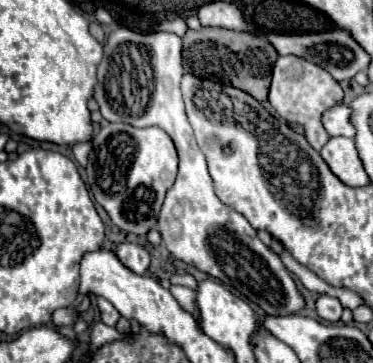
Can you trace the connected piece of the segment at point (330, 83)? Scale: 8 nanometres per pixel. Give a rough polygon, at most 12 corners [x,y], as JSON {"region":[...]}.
{"region":[[277,58],[269,102],[303,124],[315,150],[329,140],[321,114],[343,98],[329,72]]}

